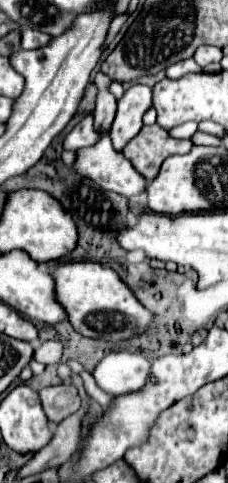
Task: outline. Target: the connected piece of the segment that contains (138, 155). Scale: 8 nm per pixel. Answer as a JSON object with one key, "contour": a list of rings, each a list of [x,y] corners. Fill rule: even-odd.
{"contour":[[[159,124],[143,126],[141,132],[123,148],[123,156],[135,166],[135,170],[153,180],[165,158],[173,154],[187,154],[193,148],[189,140],[171,138]]]}

